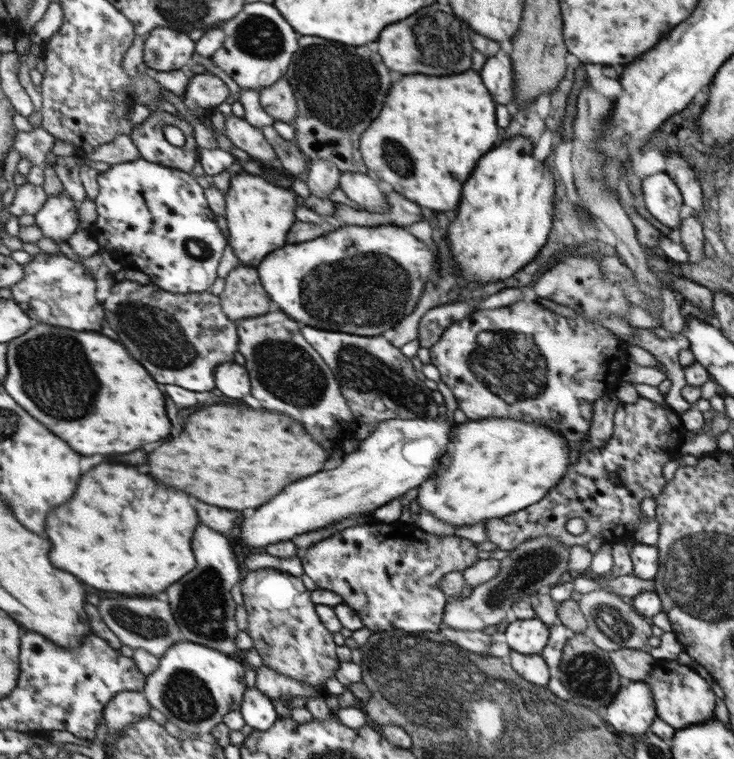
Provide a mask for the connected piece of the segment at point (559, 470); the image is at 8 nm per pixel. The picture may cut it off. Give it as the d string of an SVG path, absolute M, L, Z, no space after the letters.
M487 418L487 420L477 421L464 421L463 423L454 424L451 428L450 444L447 445L447 449L443 457L440 458L440 464L435 470L435 473L427 480L423 481L418 486L417 494L414 497L415 502L419 508L425 512L430 512L435 518L446 522L451 526L471 526L472 524L484 524L485 521L489 521L490 518L502 518L508 514L517 513L518 510L525 509L526 506L534 505L535 502L541 501L543 497L553 488L569 470L571 463L568 461L568 452L571 450L567 440L563 439L562 434L559 434L557 430L547 427L547 423L539 422L543 426L535 426L537 422L523 422L513 418Z

